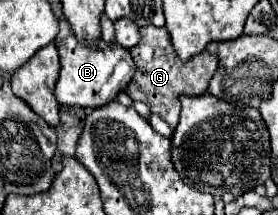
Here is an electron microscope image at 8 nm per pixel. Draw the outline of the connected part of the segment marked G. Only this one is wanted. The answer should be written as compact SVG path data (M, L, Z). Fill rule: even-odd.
M156 26L140 28L140 42L134 48L130 48L130 54L136 62L136 74L124 92L132 100L148 104L152 114L158 114L172 128L178 126L178 116L180 116L178 96L180 94L190 94L190 96L204 94L208 90L210 78L214 76L214 72L218 68L218 58L214 54L210 54L208 50L192 56L188 62L182 62L172 48L168 30L156 28Z

